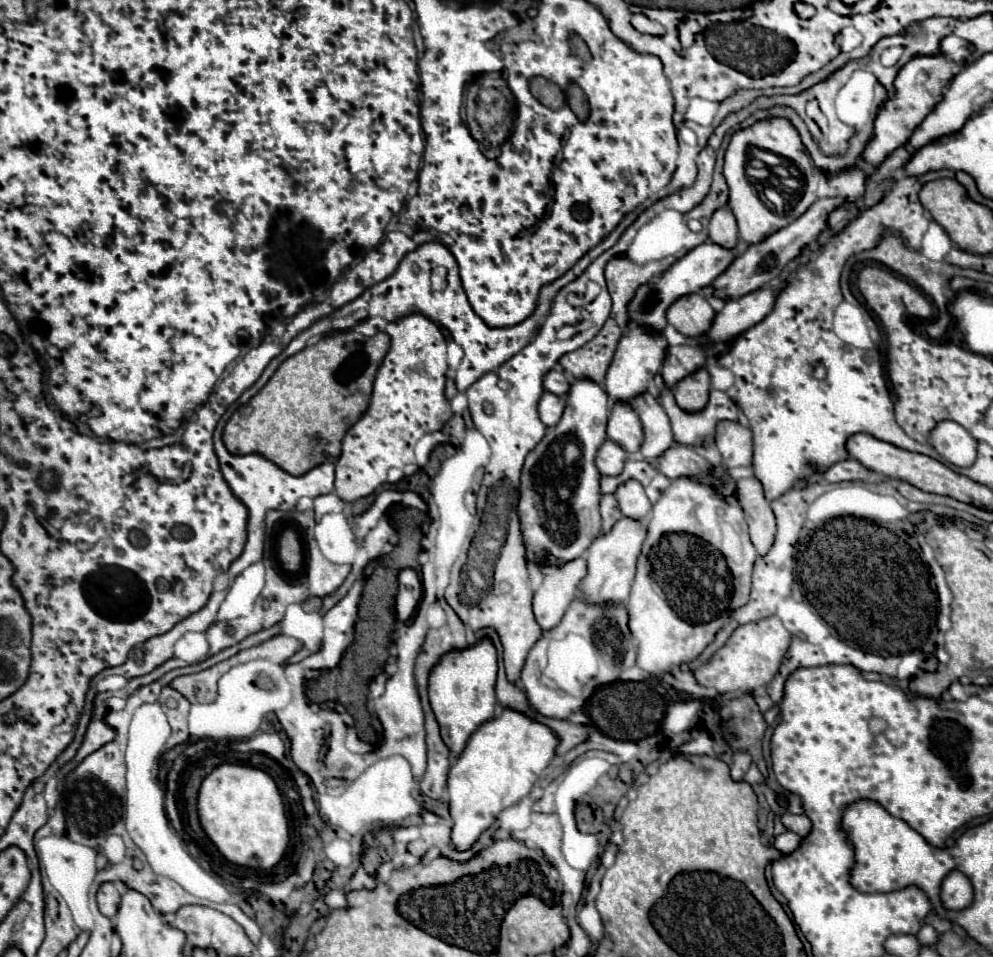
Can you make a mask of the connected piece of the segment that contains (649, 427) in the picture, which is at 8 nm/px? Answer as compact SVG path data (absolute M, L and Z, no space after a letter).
M649 391L637 395L631 401L631 407L637 411L641 423L643 423L643 433L645 433L645 441L641 445L641 453L647 461L659 457L665 449L669 449L675 441L673 441L673 433L671 433L671 423L669 417L665 417L663 407L659 405L657 397Z

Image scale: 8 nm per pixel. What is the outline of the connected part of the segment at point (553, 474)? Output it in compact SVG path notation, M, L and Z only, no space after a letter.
M575 379L567 393L567 407L561 421L547 429L545 437L525 459L517 513L521 517L523 541L525 545L533 547L537 559L541 559L545 551L553 553L559 561L571 561L575 557L581 557L591 545L591 541L597 537L597 533L601 531L601 515L599 515L601 495L599 495L599 471L595 467L595 453L607 437L605 433L607 417L609 417L609 395L605 393L605 389L591 379Z

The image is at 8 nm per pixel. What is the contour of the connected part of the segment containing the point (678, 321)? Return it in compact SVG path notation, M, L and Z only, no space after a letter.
M699 293L683 295L667 309L667 321L687 337L697 337L697 333L705 333L713 317L713 307Z

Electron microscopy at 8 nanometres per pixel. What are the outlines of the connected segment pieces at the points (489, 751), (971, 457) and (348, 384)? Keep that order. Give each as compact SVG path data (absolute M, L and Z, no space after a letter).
M501 709L499 717L483 723L467 741L467 747L449 769L447 795L453 817L453 845L469 849L477 837L493 825L497 815L529 795L535 781L555 759L559 737L547 725L515 709Z
M939 421L929 433L929 443L957 467L969 467L977 459L977 441L955 421Z
M339 331L285 359L267 385L249 403L241 405L227 421L223 433L227 449L235 455L261 453L291 475L303 475L309 469L325 463L329 457L331 461L339 459L341 441L347 429L365 413L371 399L375 373L383 363L389 347L391 337L383 331L375 337L365 337L357 331Z

